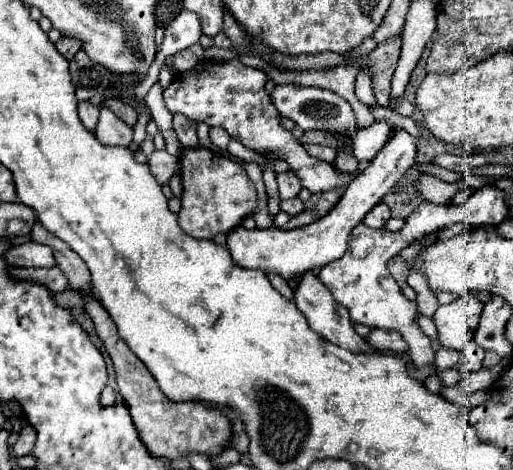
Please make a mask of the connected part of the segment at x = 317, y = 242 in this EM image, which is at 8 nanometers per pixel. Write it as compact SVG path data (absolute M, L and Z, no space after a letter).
M395 130L391 140L371 160L371 164L351 180L339 204L327 216L319 218L315 224L297 230L281 230L277 226L269 226L265 230L261 228L247 230L243 226L233 228L227 234L227 248L231 252L233 262L243 268L271 270L281 274L281 278L291 280L303 276L307 270L317 270L319 266L325 266L341 258L347 250L347 240L353 226L359 224L365 218L367 210L379 204L381 198L397 184L397 180L413 166L415 154L417 154L417 140L409 136L405 130Z

